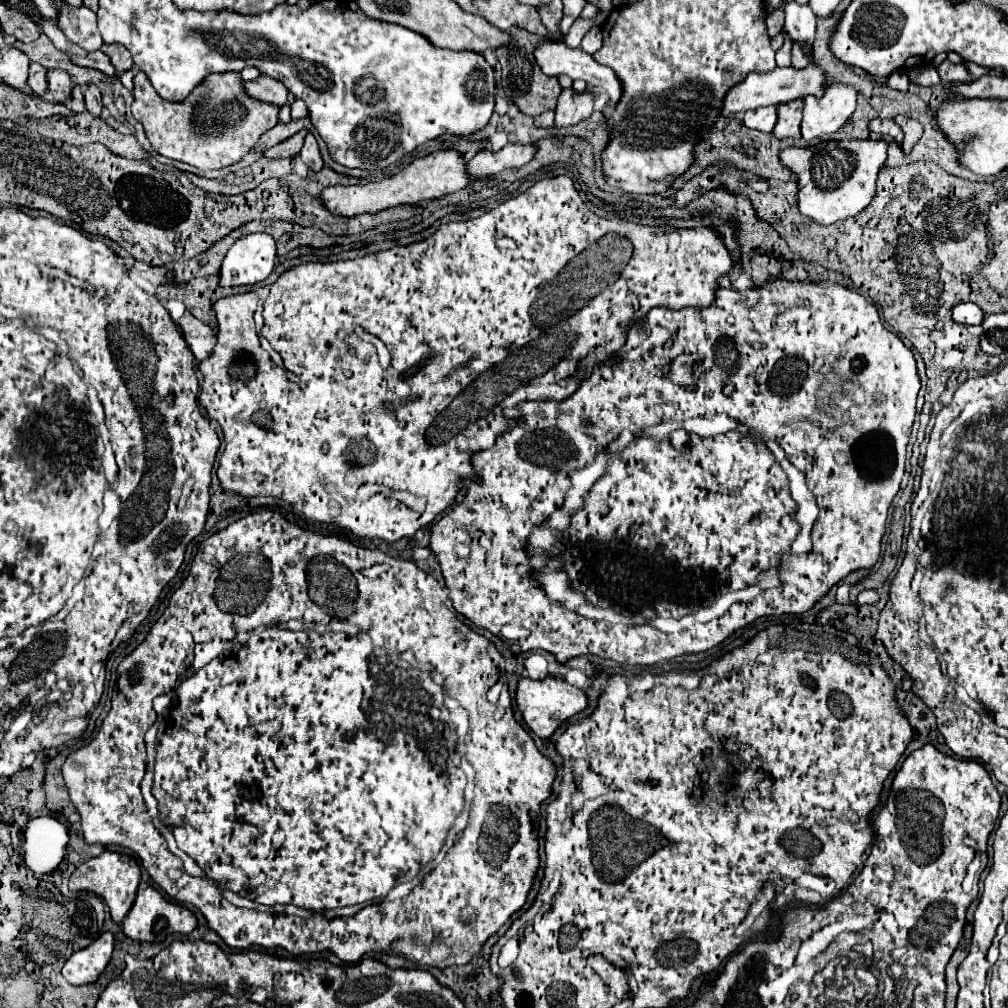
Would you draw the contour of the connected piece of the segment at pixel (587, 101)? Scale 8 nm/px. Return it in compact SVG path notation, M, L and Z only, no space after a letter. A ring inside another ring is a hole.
M572 88L564 90L560 94L558 106L556 106L556 118L554 118L554 128L568 128L574 126L586 118L590 118L594 110L594 98L590 92L576 94Z

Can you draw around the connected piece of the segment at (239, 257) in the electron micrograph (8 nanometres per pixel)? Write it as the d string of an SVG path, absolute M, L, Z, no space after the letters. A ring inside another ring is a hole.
M248 234L226 252L220 268L220 286L252 286L274 270L276 244L268 234Z

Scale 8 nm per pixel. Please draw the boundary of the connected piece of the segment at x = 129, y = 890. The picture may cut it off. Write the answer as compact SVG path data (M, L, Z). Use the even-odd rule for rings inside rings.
M104 852L104 854L96 856L96 858L90 858L88 862L80 864L74 870L74 874L70 876L68 888L74 890L74 892L88 890L88 892L94 892L100 898L104 898L104 902L110 908L112 920L116 924L120 924L124 920L124 916L130 912L132 904L134 904L138 884L140 884L140 866L138 866L138 862L134 858L124 856L124 854L116 854L116 852Z

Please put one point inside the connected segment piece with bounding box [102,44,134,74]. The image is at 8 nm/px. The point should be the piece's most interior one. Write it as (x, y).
(121, 60)

